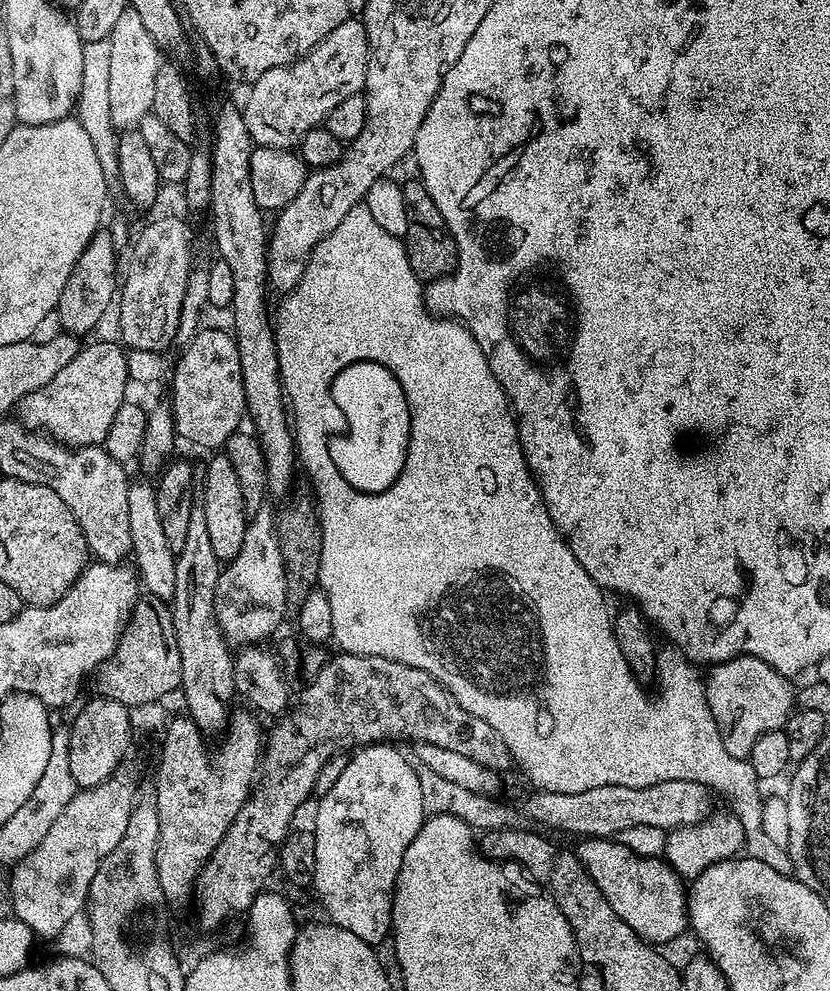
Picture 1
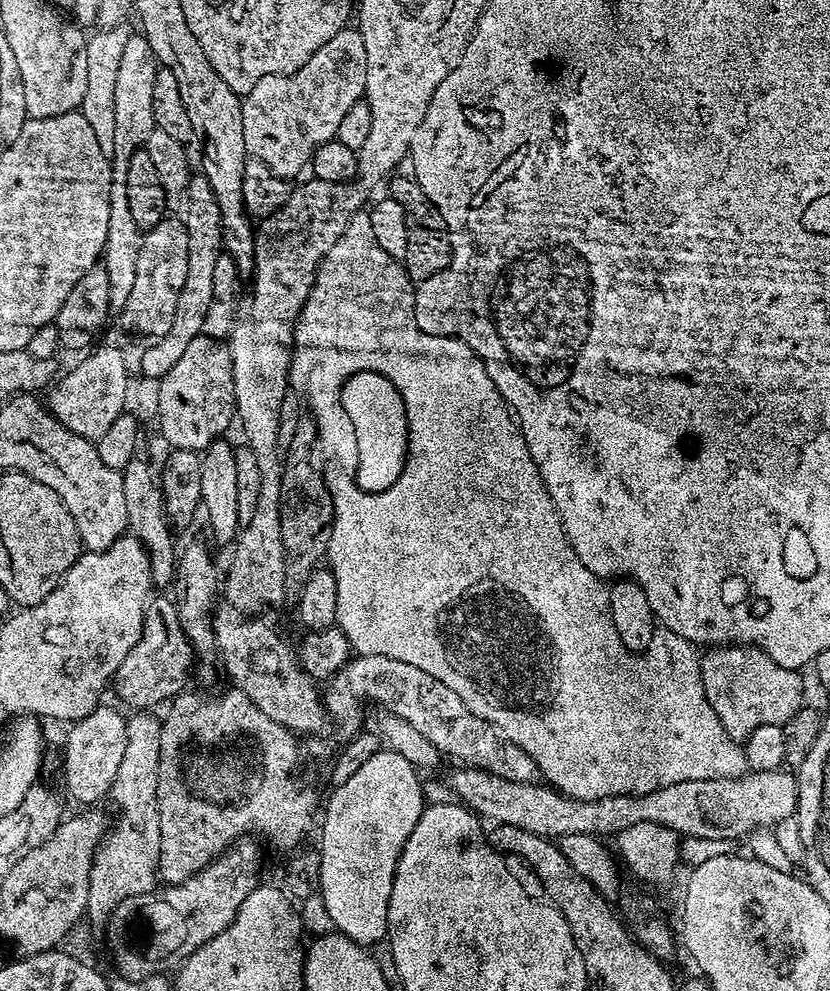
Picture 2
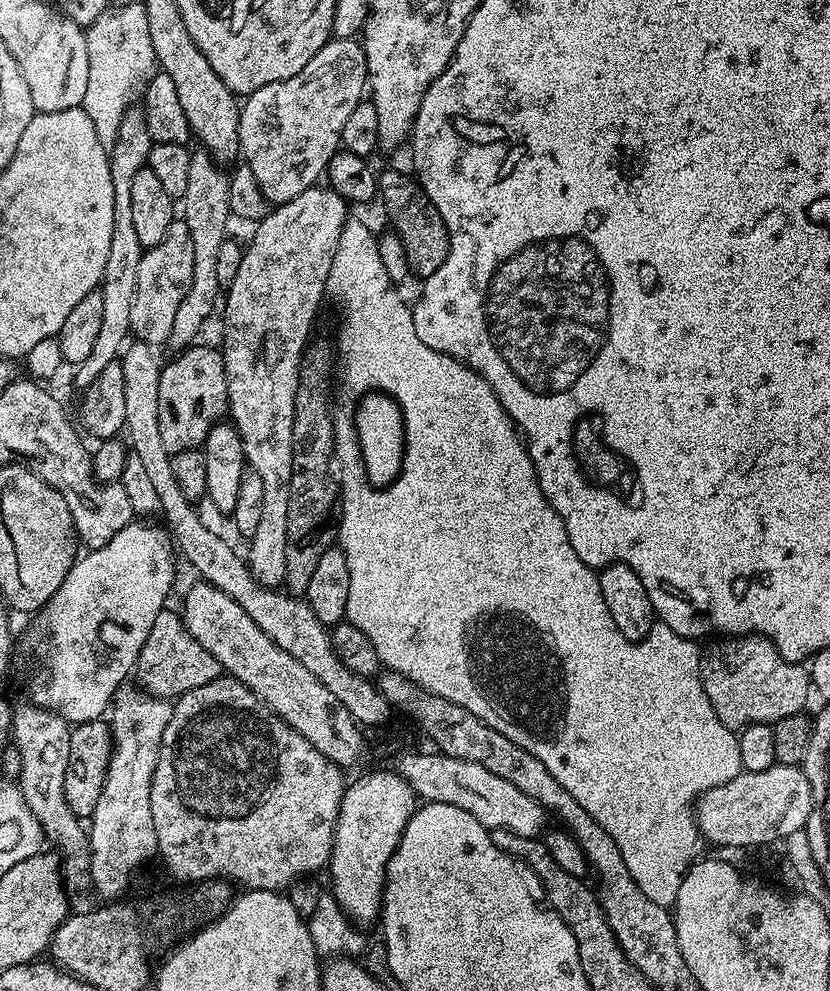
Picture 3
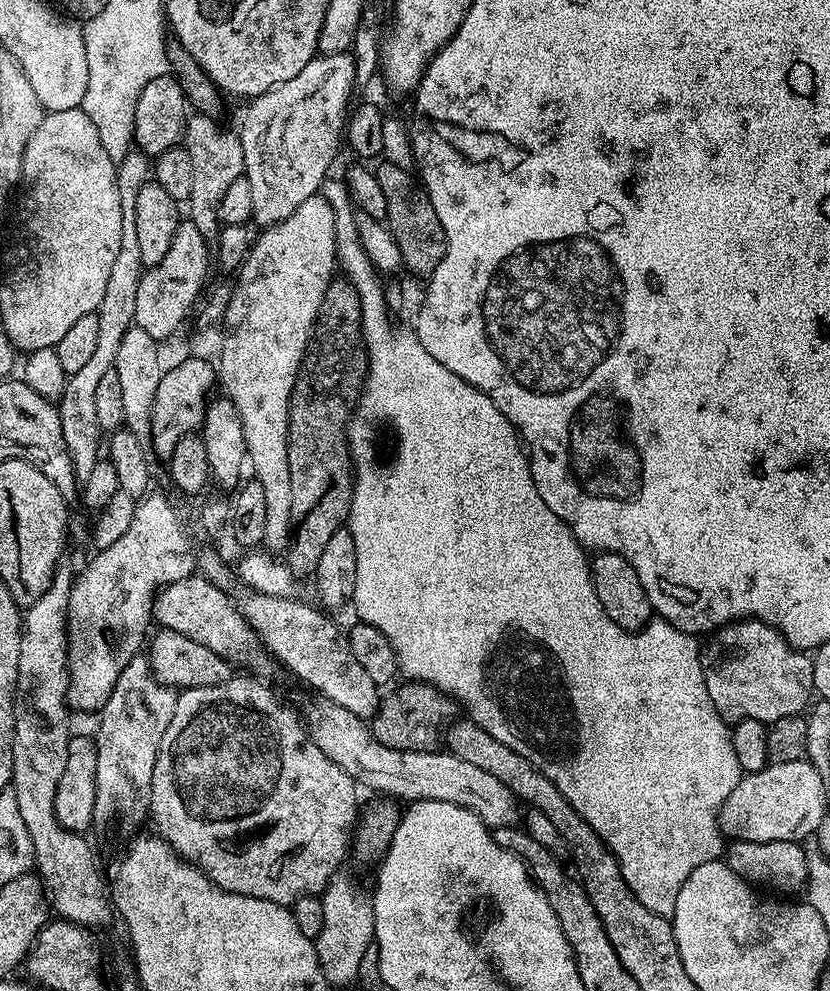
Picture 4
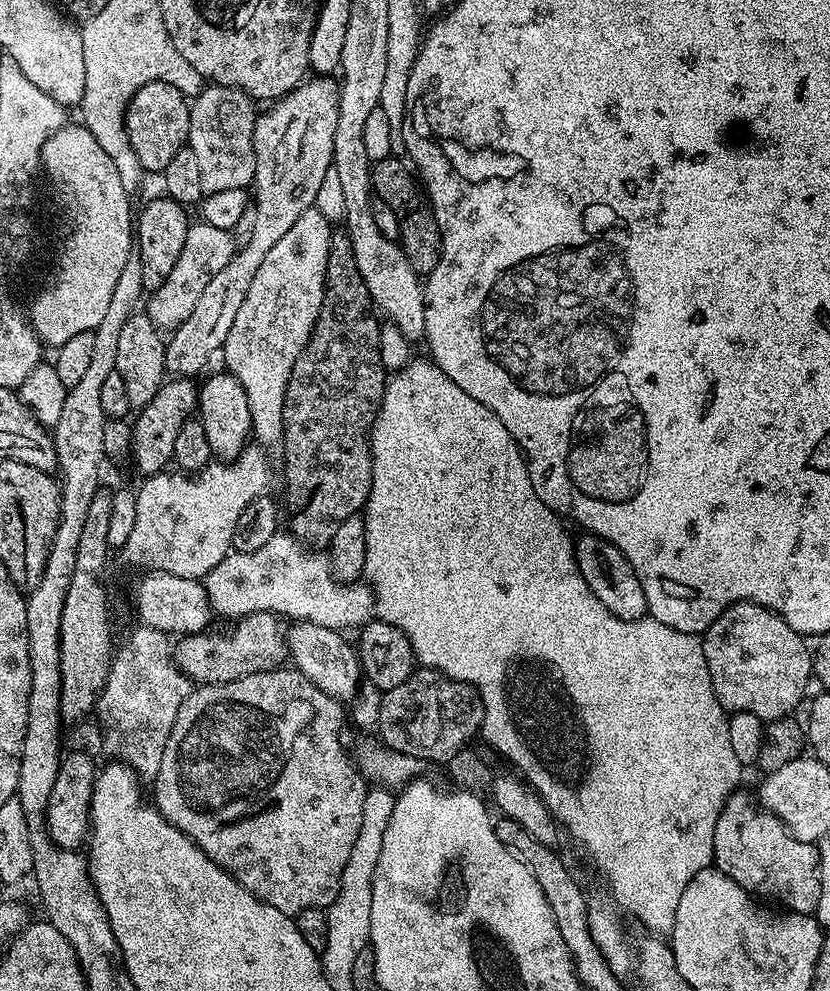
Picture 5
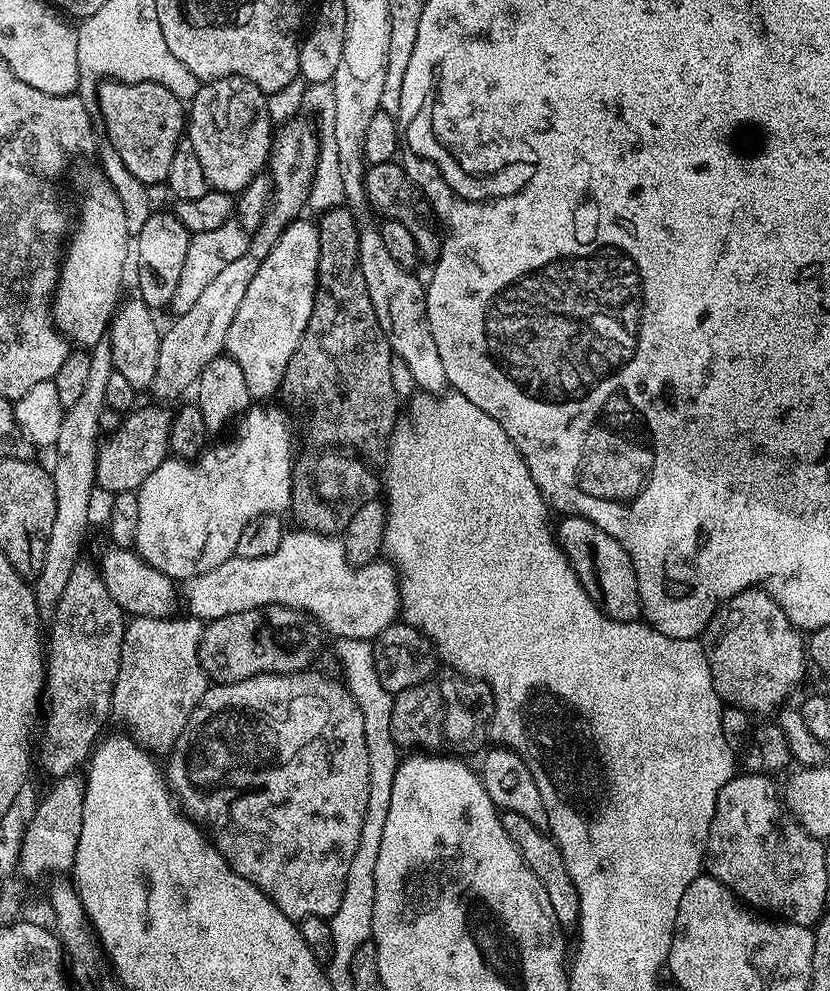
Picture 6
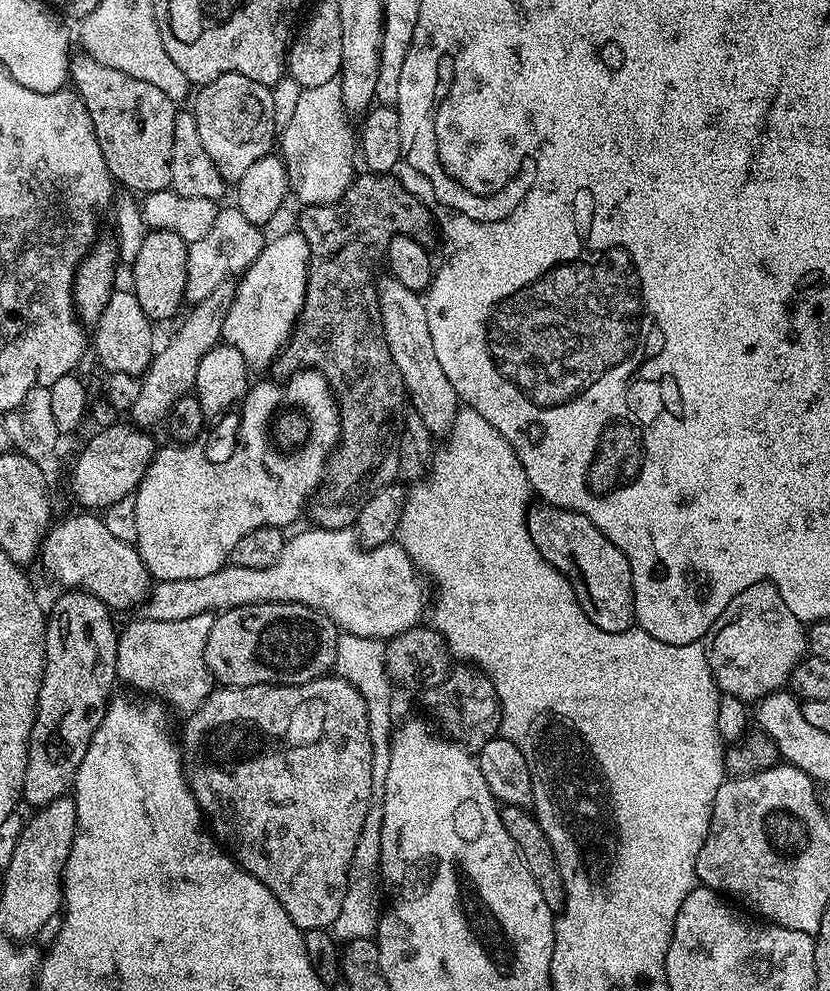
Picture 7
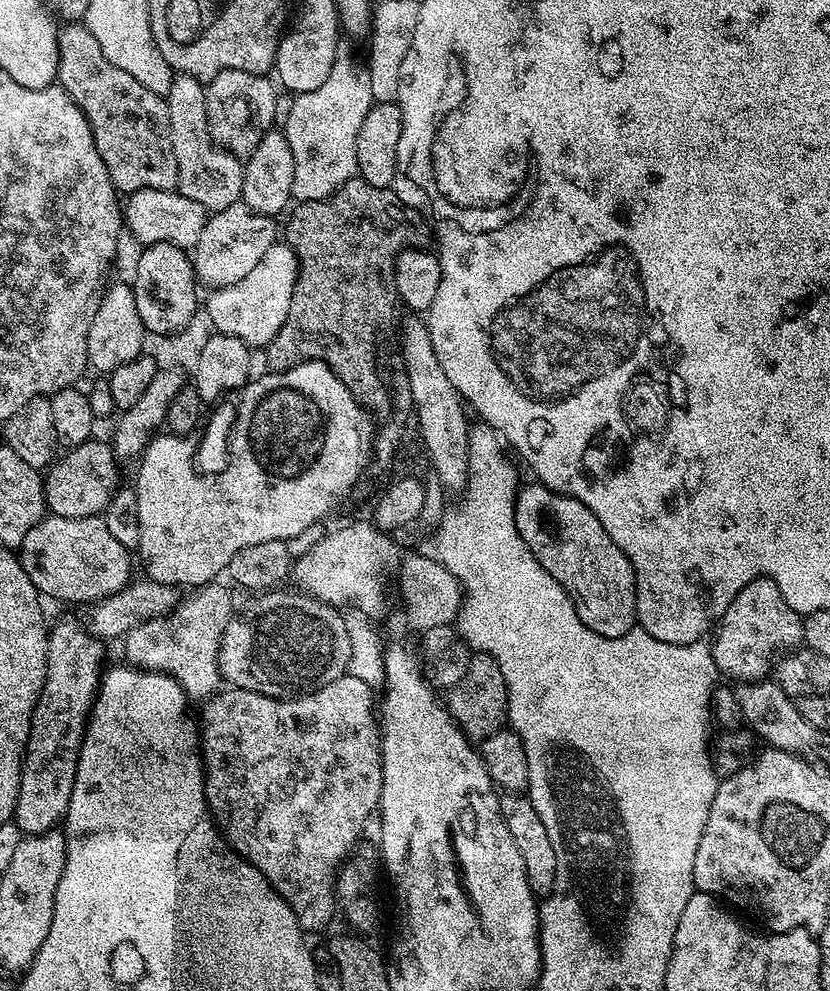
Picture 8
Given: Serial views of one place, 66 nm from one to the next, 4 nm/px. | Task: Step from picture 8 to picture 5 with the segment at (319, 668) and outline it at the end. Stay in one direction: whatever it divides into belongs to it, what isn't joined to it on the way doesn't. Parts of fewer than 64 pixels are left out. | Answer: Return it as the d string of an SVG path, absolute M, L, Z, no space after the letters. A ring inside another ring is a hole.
M252 612L250 615L237 619L232 628L232 636L228 632L194 632L177 639L174 644L174 659L179 668L187 674L188 679L201 684L225 684L234 682L243 676L255 672L271 672L273 668L281 667L289 659L288 637L281 617L274 612Z

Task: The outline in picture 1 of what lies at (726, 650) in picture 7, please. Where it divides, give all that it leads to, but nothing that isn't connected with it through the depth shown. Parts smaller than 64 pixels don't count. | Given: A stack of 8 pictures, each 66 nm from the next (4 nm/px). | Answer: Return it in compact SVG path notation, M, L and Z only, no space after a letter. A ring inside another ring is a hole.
M746 655L712 664L710 670L712 673L703 687L718 734L722 734L722 746L726 746L726 750L739 760L751 757L754 742L758 742L762 734L781 731L788 723L788 717L794 711L793 681L762 662L762 658Z

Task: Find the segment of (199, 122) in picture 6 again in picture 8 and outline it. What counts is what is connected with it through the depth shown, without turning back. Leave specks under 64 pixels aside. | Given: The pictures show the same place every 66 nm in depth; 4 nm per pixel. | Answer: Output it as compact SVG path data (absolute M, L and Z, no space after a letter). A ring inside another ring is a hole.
M222 70L222 74L207 81L204 89L204 101L206 102L206 118L212 141L224 151L232 153L233 156L248 157L266 133L273 131L275 124L272 123L276 120L276 90L278 91L277 85L268 76L250 74L246 70Z

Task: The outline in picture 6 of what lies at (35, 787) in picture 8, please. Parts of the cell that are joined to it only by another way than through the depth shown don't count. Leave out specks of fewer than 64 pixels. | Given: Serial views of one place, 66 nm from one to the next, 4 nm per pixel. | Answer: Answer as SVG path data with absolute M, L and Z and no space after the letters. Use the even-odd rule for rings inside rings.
M77 562L74 566L74 574L70 574L70 582L66 582L66 590L62 590L62 598L58 598L58 606L51 613L52 629L46 632L46 675L42 693L46 707L42 712L44 733L40 736L40 768L49 778L73 775L79 769L76 767L89 759L98 737L105 731L104 723L112 716L114 682L122 658L126 613L114 598L110 598L110 590L106 590L99 571L84 563Z

